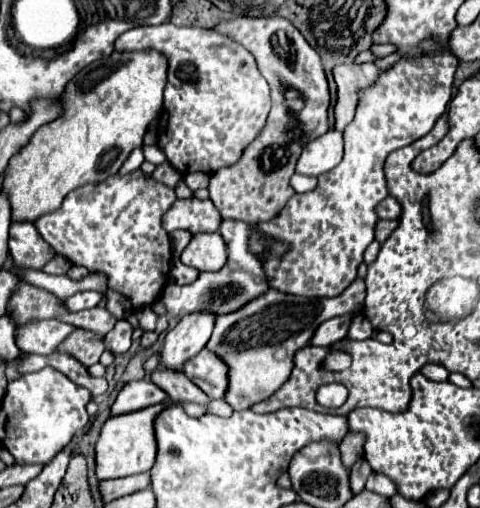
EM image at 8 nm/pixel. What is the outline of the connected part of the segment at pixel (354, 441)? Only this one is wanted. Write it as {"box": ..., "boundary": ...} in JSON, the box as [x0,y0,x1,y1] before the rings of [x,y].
{"box":[339,432,366,469],"boundary":[[[348,432],[339,444],[341,460],[344,466],[350,469],[363,453],[366,436],[363,433]]]}

